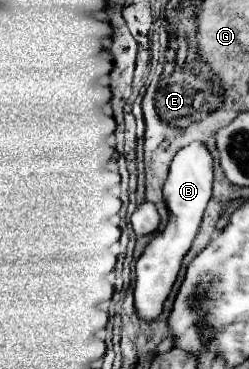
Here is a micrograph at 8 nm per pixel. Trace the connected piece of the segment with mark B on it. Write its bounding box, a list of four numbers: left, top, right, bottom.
[135,143,213,317]

